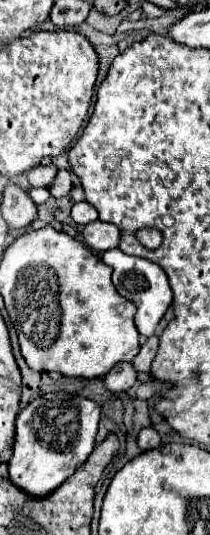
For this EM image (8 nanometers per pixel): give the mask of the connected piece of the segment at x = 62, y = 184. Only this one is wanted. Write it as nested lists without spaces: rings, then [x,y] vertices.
[[[60,169],[60,171],[58,171],[58,175],[56,175],[56,179],[54,179],[54,183],[52,183],[48,189],[50,189],[52,197],[64,197],[64,195],[68,195],[68,193],[70,193],[70,189],[72,189],[70,171]]]

